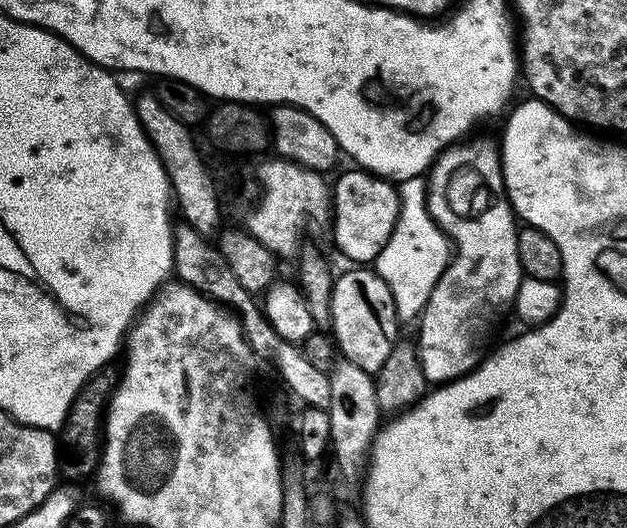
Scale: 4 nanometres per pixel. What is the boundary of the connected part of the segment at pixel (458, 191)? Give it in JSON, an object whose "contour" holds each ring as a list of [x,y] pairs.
{"contour":[[[473,138],[459,140],[453,146],[446,147],[428,171],[426,203],[430,215],[433,216],[434,223],[450,239],[454,249],[446,271],[440,276],[436,288],[432,288],[432,296],[426,301],[420,321],[417,323],[418,358],[427,383],[430,384],[453,382],[454,379],[469,374],[478,365],[480,361],[478,349],[485,344],[494,321],[509,306],[511,309],[515,305],[518,289],[524,277],[518,255],[520,226],[516,221],[514,209],[510,206],[510,198],[506,194],[499,147],[495,143],[493,146],[486,138]]]}

